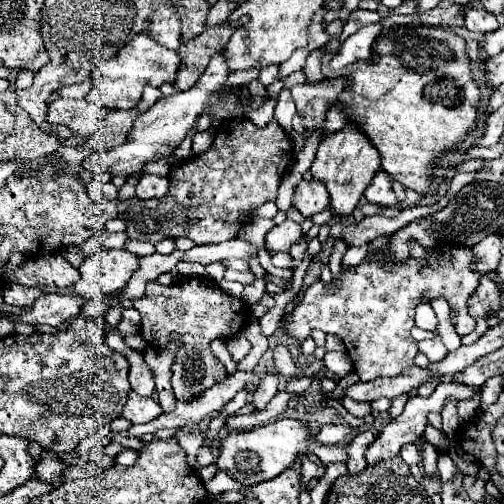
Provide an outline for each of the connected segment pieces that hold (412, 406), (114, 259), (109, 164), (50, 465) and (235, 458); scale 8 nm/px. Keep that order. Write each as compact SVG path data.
M441 383L441 385L435 389L435 393L433 393L431 397L421 397L421 395L417 395L417 397L409 399L409 401L407 401L407 405L405 405L405 409L403 409L403 413L401 413L397 419L391 419L391 421L381 429L379 437L377 437L377 439L367 447L367 451L365 451L367 465L371 465L371 467L373 467L373 465L375 465L375 463L379 463L379 461L391 459L391 457L399 455L399 449L401 449L403 445L417 441L417 439L419 439L419 435L423 435L423 431L425 431L425 427L427 427L427 413L429 413L429 411L437 411L437 413L439 413L439 411L443 409L443 403L445 403L445 399L447 399L449 395L455 395L459 401L463 401L463 399L471 399L471 397L475 395L475 391L477 391L477 389L467 387L467 385Z
M125 249L99 251L81 263L81 279L73 289L85 299L97 299L125 287L137 265L139 257Z
M219 53L211 59L205 73L199 77L199 81L189 91L175 93L167 99L159 99L149 111L145 111L143 115L139 115L139 119L135 119L131 131L127 133L127 141L121 147L89 155L87 159L81 161L81 167L91 173L111 173L111 175L129 177L129 175L139 173L147 163L159 161L159 157L169 157L171 151L185 139L187 131L193 129L193 123L199 117L211 93L215 93L227 81L227 75L229 75L227 61L223 53Z
M45 451L43 459L35 465L35 475L33 477L41 479L41 481L51 481L51 479L59 477L63 471L65 471L63 461L59 457L55 457L51 451Z
M279 419L275 423L269 423L265 427L255 427L251 431L229 433L221 439L217 467L219 471L225 471L231 479L237 479L245 487L251 487L255 483L273 479L283 469L291 467L293 461L307 449L311 439L313 435L309 433L307 425L295 419Z

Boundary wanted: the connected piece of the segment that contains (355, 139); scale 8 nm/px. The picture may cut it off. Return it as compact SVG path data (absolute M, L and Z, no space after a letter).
M345 125L343 131L331 133L321 141L315 161L311 165L311 175L313 179L325 183L331 197L333 213L337 213L339 217L349 217L359 205L373 175L379 171L379 165L381 165L381 159L377 149L371 145L371 141L357 127Z

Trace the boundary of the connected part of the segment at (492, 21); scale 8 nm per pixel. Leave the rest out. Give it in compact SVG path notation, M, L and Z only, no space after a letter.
M469 9L465 13L465 27L469 31L487 33L487 31L495 31L499 27L499 21L495 19L493 13L487 13L483 9Z

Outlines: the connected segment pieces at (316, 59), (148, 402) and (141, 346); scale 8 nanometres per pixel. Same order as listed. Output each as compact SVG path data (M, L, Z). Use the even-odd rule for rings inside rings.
M317 49L313 51L309 57L307 57L307 65L305 65L305 75L307 75L307 81L305 83L317 83L323 79L323 73L321 73L321 57L325 55L323 49Z
M131 391L127 395L127 403L123 407L123 417L129 419L131 423L147 423L147 421L153 421L155 417L159 417L161 413L163 413L163 409L155 399L141 397L135 391Z
M141 334L127 335L125 336L124 341L131 349L143 354L145 349L149 346L143 337L141 337Z

